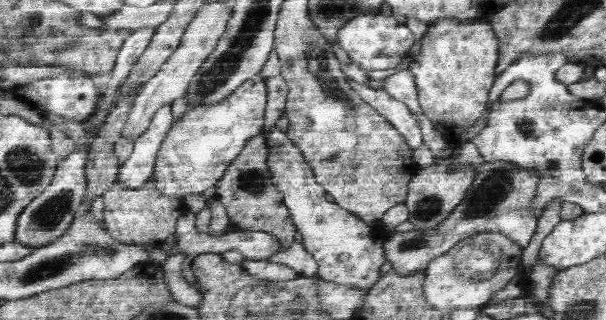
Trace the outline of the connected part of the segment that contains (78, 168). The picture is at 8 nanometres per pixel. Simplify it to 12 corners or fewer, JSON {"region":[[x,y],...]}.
{"region":[[86,152],[58,164],[20,214],[16,241],[44,246],[82,206]]}

